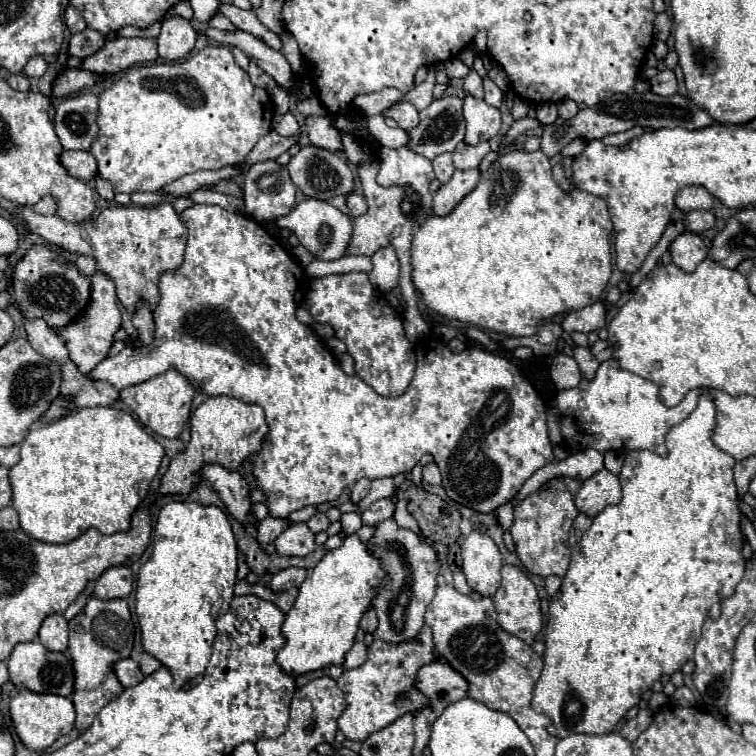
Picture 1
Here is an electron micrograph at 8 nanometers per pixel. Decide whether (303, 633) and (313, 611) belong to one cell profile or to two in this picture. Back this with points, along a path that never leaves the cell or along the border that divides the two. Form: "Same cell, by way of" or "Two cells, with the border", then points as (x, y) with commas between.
Same cell, by way of (319, 633)

